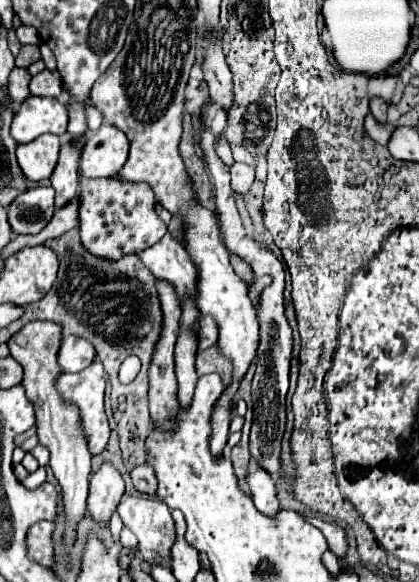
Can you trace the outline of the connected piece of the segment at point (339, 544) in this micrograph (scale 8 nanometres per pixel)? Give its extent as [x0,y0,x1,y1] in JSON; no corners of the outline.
[307,516,349,566]

